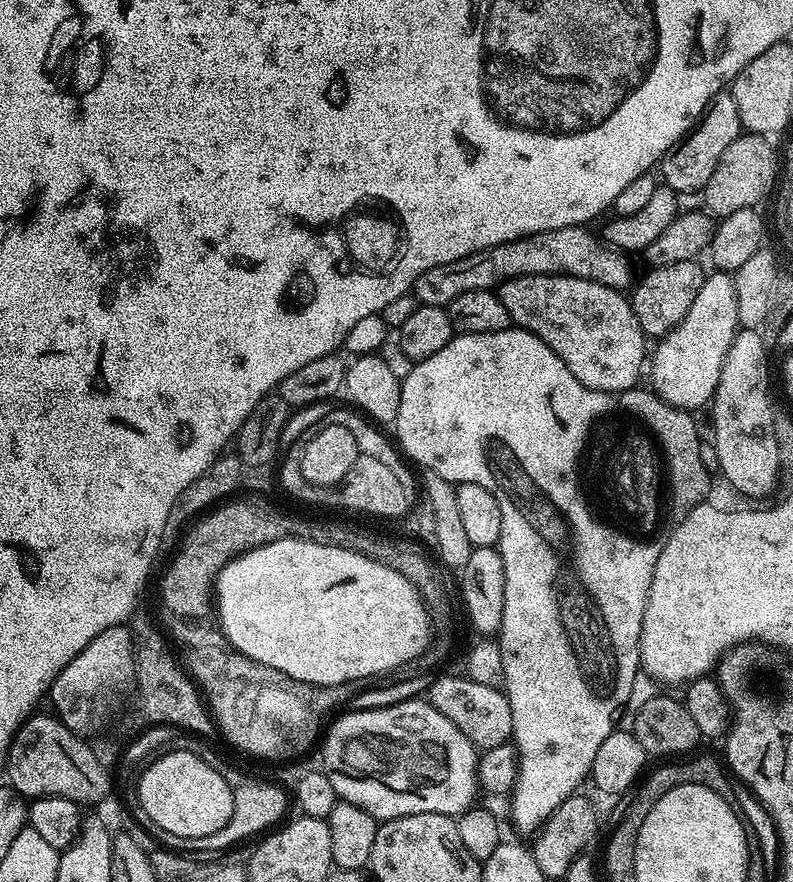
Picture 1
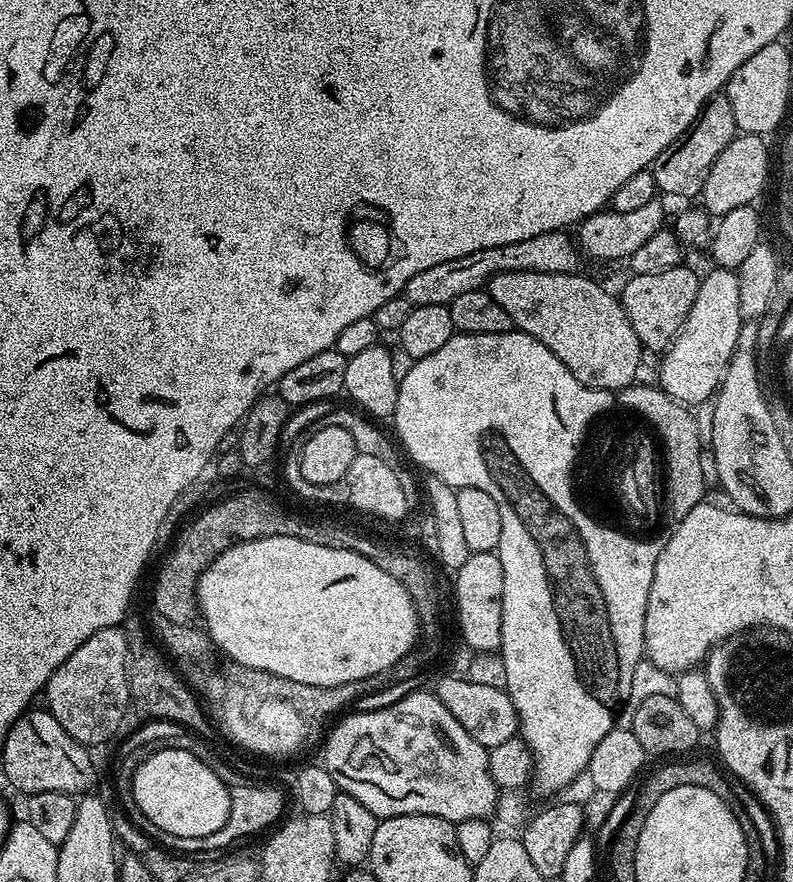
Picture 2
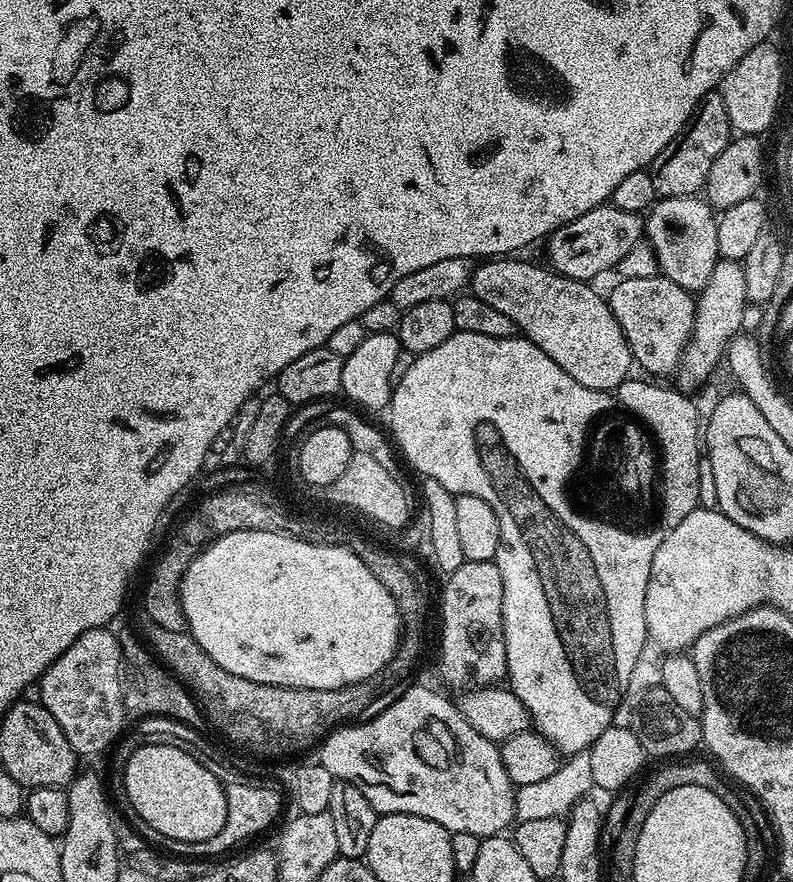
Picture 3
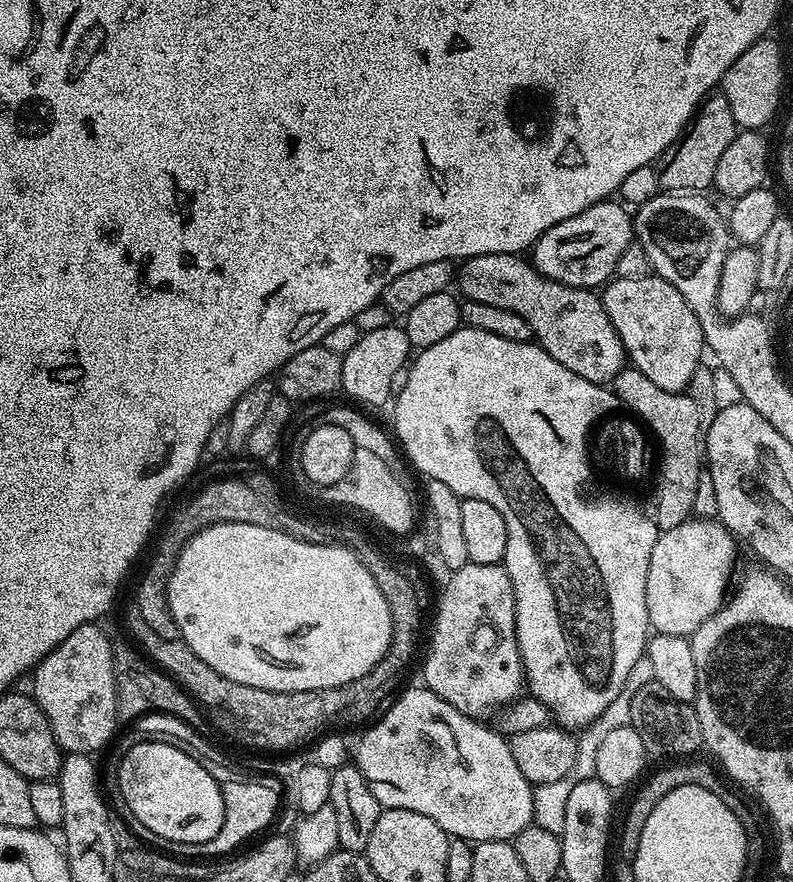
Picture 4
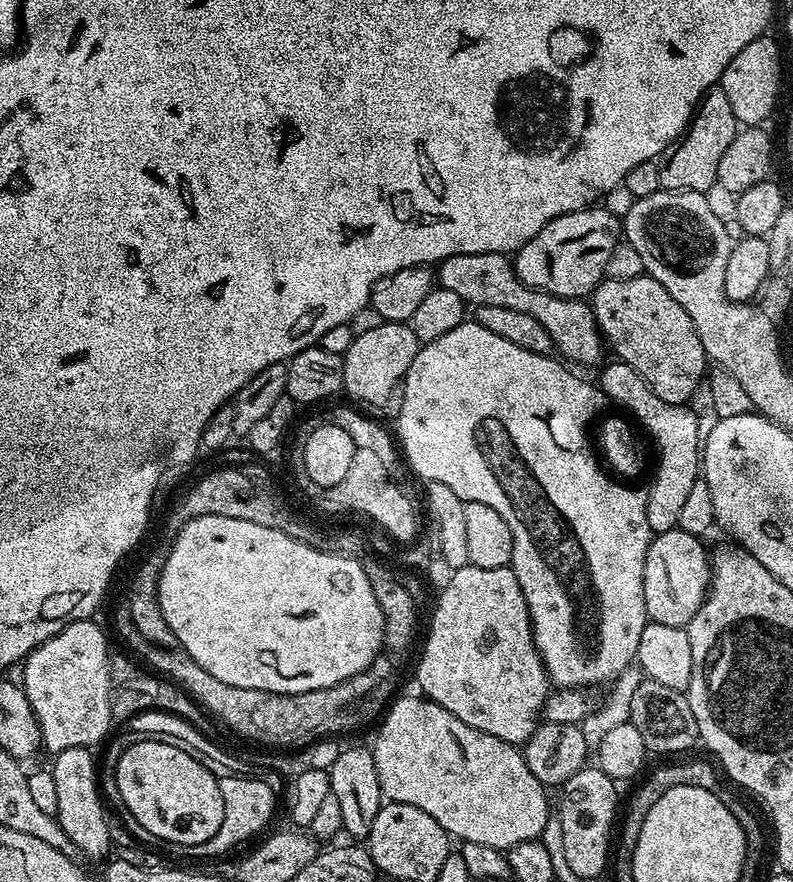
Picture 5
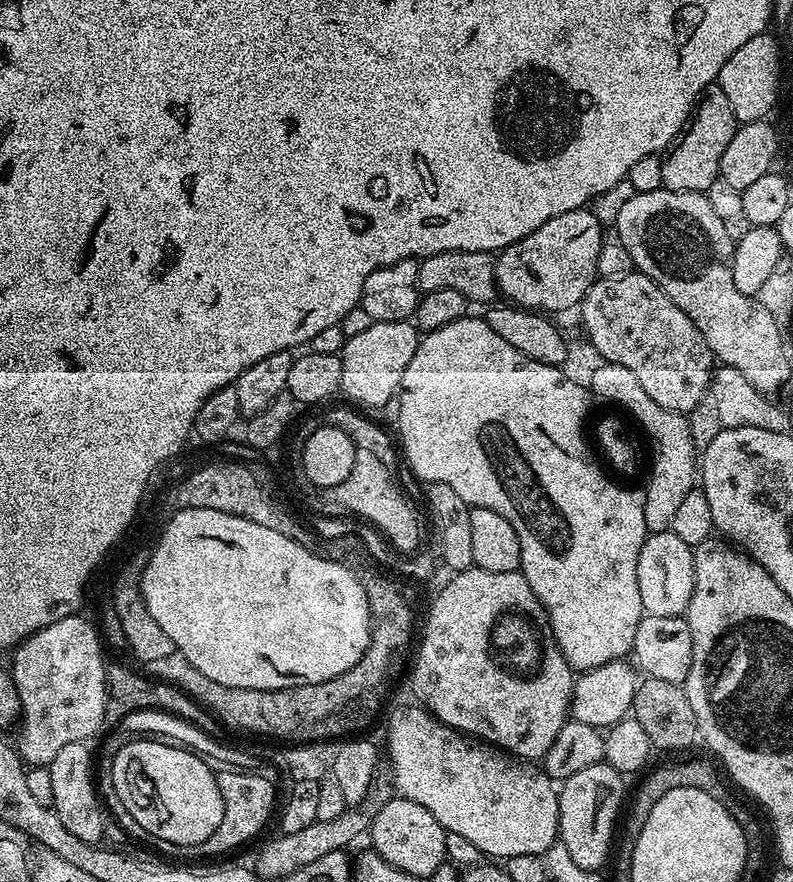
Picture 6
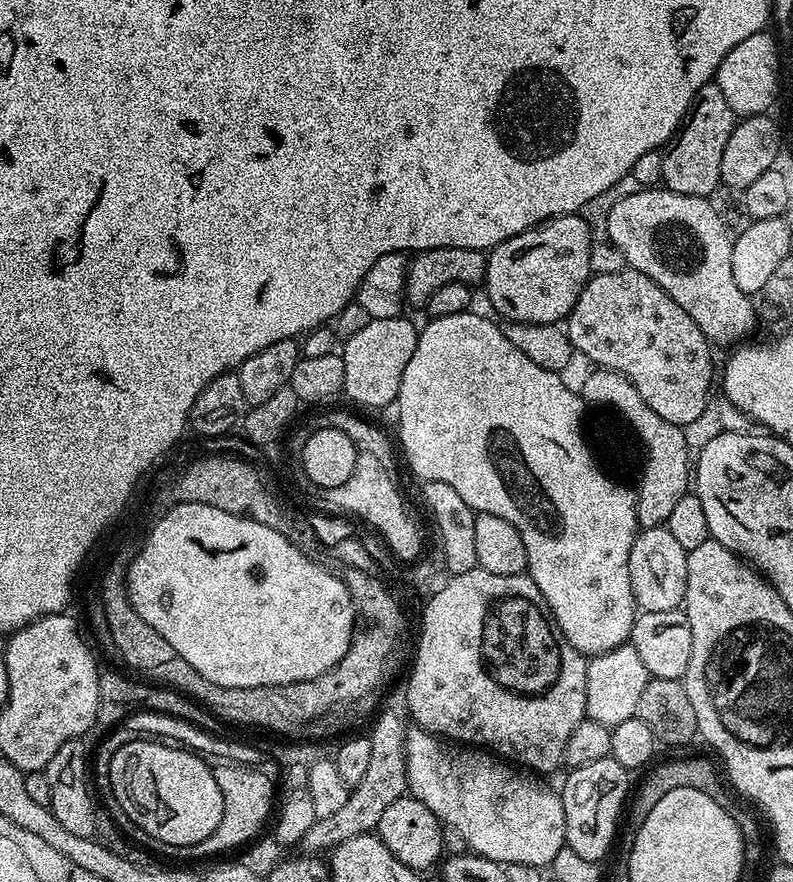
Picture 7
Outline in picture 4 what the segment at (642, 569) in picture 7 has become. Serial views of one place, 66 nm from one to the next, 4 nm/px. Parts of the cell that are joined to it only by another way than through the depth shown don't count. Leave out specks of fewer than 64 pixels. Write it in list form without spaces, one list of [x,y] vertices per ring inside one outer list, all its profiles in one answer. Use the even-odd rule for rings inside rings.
[[[689,518],[686,522],[674,526],[674,530],[661,532],[658,542],[654,542],[650,566],[646,570],[648,623],[659,635],[691,637],[692,633],[698,630],[698,626],[706,622],[706,618],[710,618],[721,608],[734,580],[732,567],[736,564],[736,547],[736,537],[716,520]]]

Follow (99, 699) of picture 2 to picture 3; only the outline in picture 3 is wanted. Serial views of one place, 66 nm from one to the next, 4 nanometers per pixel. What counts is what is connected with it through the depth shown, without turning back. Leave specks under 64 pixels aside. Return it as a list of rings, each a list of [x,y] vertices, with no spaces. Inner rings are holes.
[[[105,626],[86,630],[70,650],[44,671],[38,681],[38,700],[50,710],[54,722],[62,726],[62,734],[66,734],[66,742],[70,742],[77,757],[96,756],[99,752],[107,753],[125,731],[123,685],[120,643],[111,627]]]

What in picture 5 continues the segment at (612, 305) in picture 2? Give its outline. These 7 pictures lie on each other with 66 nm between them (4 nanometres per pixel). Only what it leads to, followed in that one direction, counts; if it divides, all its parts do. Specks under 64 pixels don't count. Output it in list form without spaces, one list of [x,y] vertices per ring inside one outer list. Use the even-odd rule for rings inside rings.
[[[505,253],[454,254],[440,261],[434,276],[439,287],[458,294],[458,298],[462,298],[465,305],[476,308],[507,306],[510,310],[522,310],[522,314],[530,314],[538,318],[546,334],[550,334],[553,349],[557,353],[560,351],[559,355],[573,365],[596,363],[599,365],[605,359],[603,356],[604,352],[606,353],[606,341],[600,334],[596,315],[591,307],[583,299],[567,300],[526,286],[526,282],[518,278],[515,263]]]

